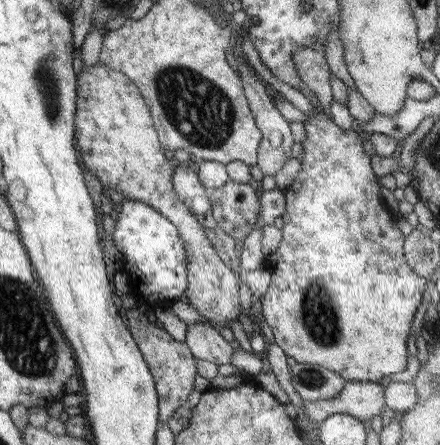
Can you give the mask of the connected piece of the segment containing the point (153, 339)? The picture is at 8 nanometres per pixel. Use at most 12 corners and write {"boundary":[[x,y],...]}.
{"boundary":[[138,308],[125,326],[147,363],[158,425],[186,405],[195,358]]}

